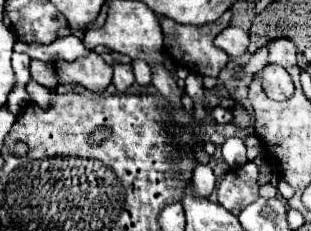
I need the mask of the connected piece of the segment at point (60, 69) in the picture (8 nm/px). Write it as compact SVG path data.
M89 51L89 55L79 57L73 63L65 63L62 59L57 59L53 65L59 83L75 83L91 91L103 91L111 83L111 75L113 75L113 67L95 51Z

